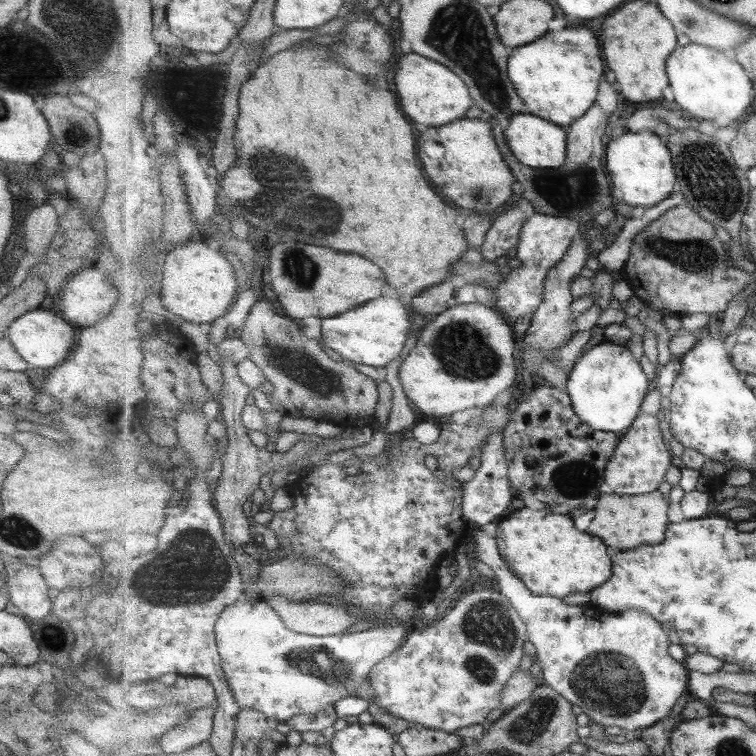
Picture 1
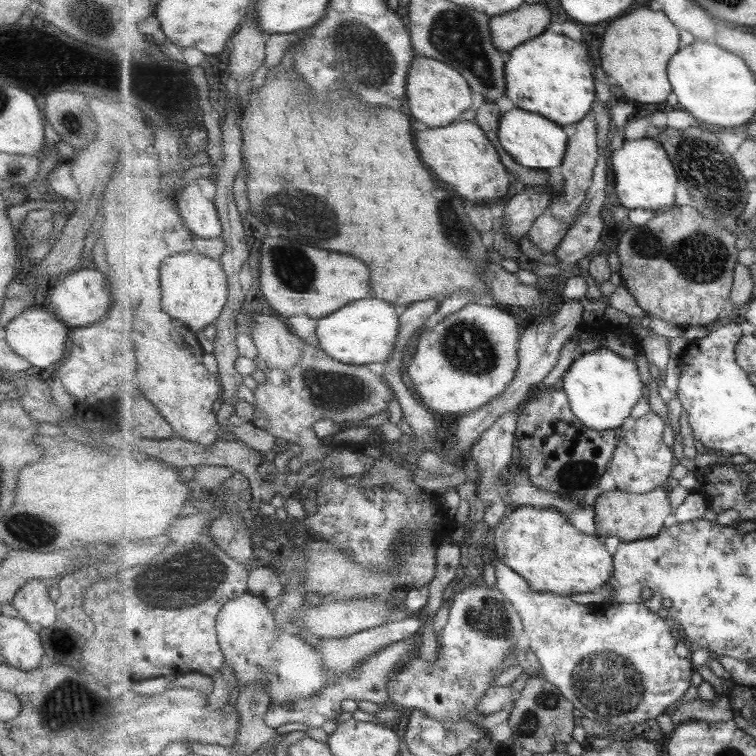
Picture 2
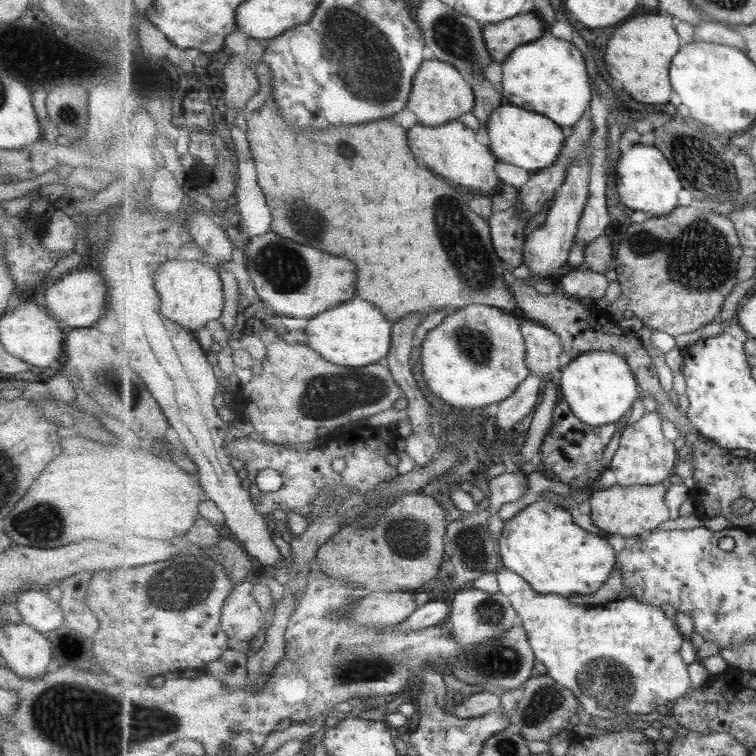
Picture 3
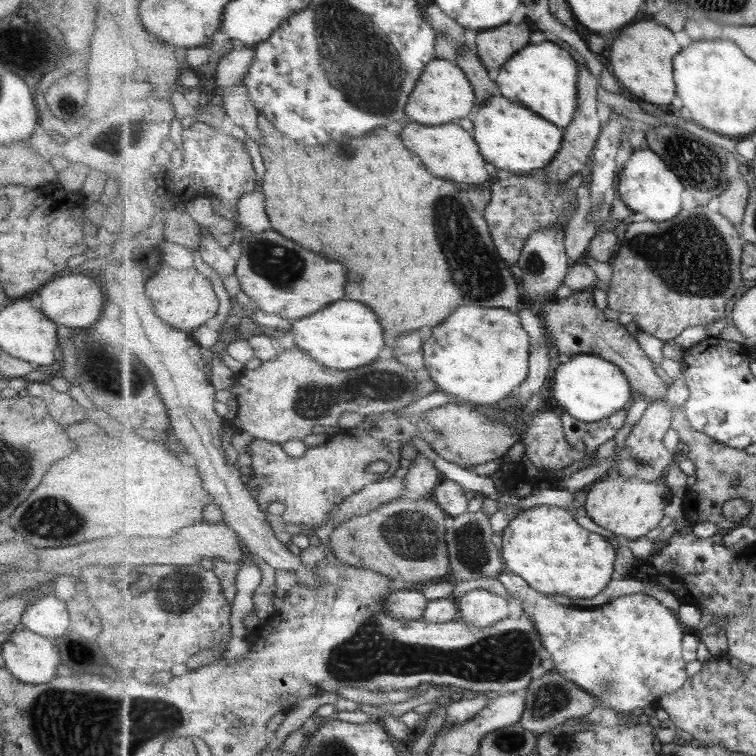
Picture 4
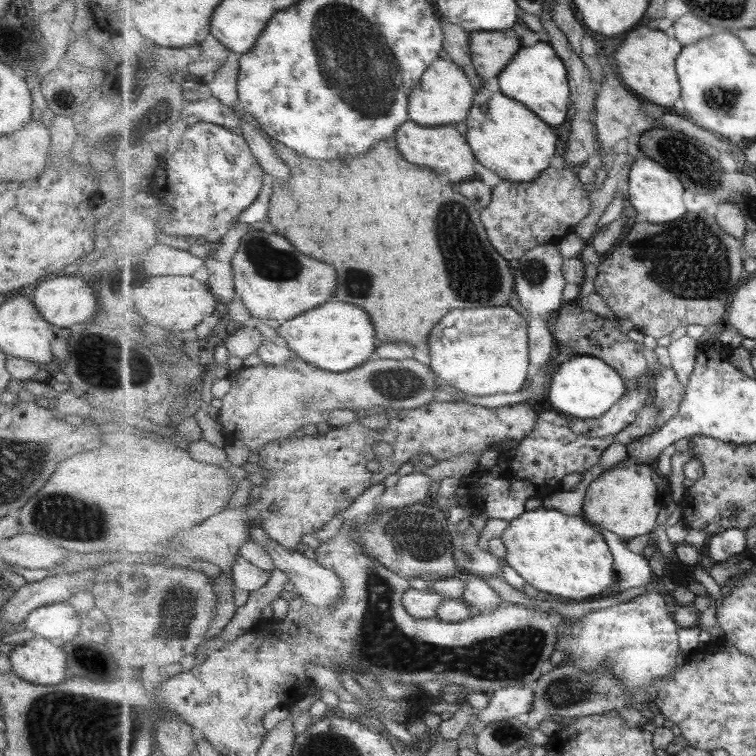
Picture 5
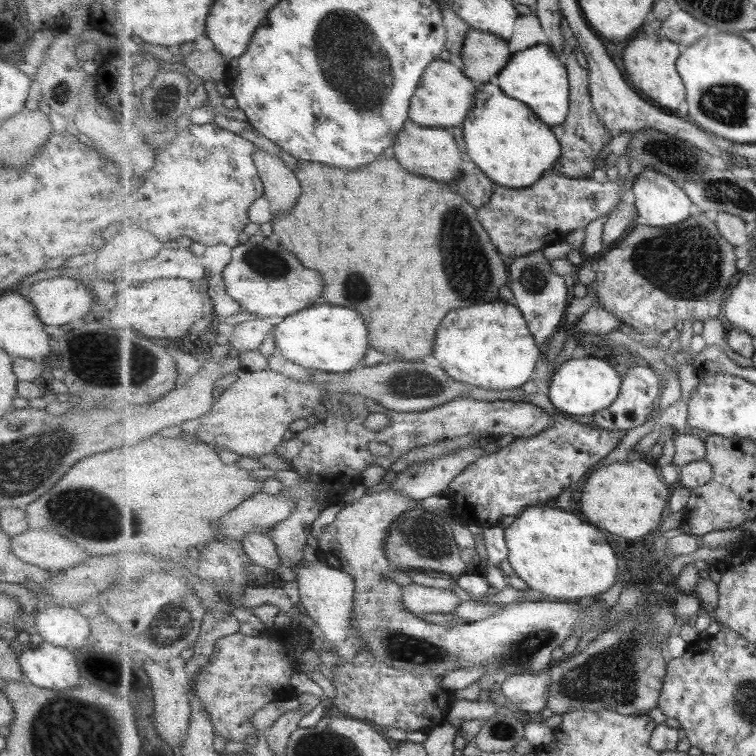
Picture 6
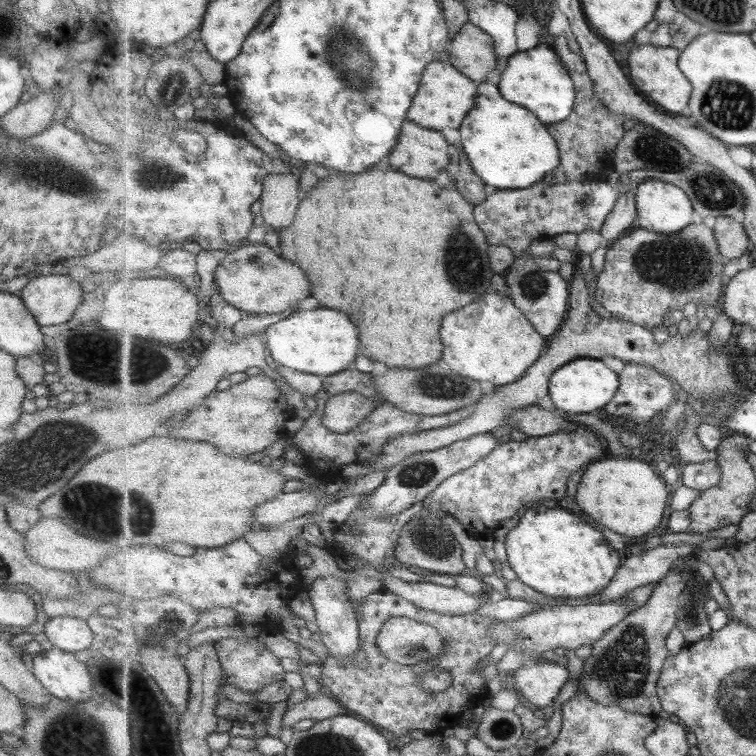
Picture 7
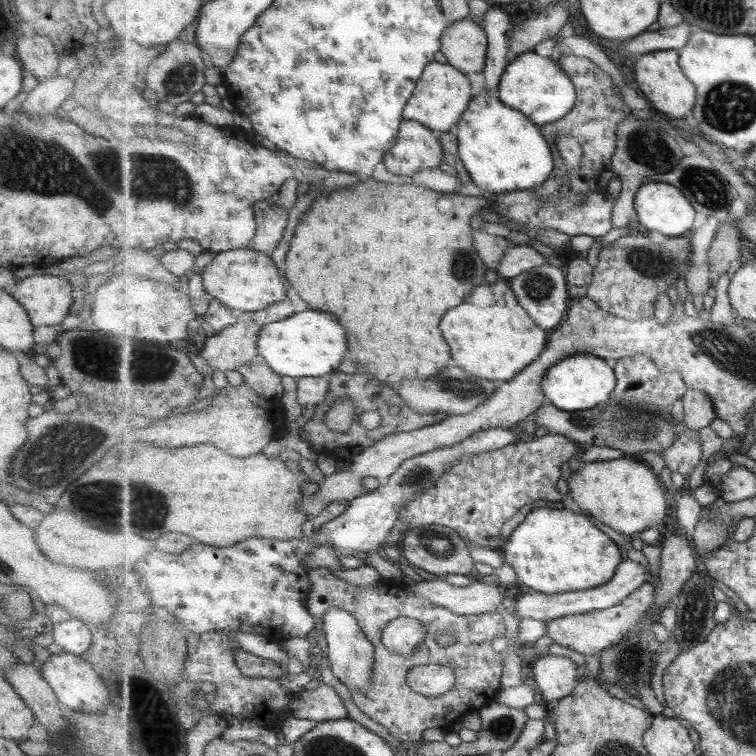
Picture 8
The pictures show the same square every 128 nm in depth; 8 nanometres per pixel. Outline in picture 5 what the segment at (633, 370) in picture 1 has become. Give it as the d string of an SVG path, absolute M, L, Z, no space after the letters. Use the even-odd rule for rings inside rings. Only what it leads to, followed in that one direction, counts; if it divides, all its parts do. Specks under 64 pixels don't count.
M593 355L565 356L552 375L547 401L555 411L568 417L596 419L609 412L627 394L626 380L616 368Z

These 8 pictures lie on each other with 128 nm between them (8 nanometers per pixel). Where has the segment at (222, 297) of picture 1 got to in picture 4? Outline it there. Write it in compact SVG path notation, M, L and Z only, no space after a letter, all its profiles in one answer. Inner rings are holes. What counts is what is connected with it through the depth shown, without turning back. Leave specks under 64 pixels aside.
M195 267L187 268L187 270L163 268L159 274L152 275L149 279L147 297L153 300L159 318L163 318L175 328L189 332L203 326L219 312L219 298L213 290L213 282Z

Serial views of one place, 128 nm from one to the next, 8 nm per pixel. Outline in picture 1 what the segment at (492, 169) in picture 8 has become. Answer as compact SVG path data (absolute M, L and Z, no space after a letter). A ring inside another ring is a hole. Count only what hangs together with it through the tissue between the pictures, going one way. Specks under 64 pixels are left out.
M529 112L519 113L513 116L505 136L512 153L531 168L561 168L568 162L568 133L561 128L561 125L557 126L553 121L545 120L544 117L535 116Z

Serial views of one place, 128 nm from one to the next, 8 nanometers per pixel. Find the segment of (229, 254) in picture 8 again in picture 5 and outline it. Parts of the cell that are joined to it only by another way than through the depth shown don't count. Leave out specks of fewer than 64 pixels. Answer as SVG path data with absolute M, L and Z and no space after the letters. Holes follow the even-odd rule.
M251 228L240 244L232 260L235 272L236 293L241 297L251 316L277 320L282 323L329 302L337 288L337 270L329 264L317 262L303 252L295 250L293 244L266 229Z

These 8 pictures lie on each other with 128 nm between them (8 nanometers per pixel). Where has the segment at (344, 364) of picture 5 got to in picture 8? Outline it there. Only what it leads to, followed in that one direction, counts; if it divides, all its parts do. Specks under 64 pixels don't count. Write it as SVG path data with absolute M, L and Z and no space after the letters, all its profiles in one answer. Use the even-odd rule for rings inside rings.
M309 309L262 327L259 354L261 361L281 376L291 376L295 380L303 377L329 377L340 370L343 358L347 358L347 340L347 330L335 316Z

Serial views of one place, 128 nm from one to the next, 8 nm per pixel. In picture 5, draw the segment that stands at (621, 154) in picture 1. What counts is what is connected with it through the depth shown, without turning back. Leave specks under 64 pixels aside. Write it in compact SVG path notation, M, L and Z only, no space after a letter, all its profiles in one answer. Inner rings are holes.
M645 156L635 160L630 168L630 176L628 199L637 212L644 214L646 220L653 224L665 224L665 222L673 222L685 216L687 206L685 206L683 194L687 188L684 181L681 182L675 174L671 174L657 160Z

